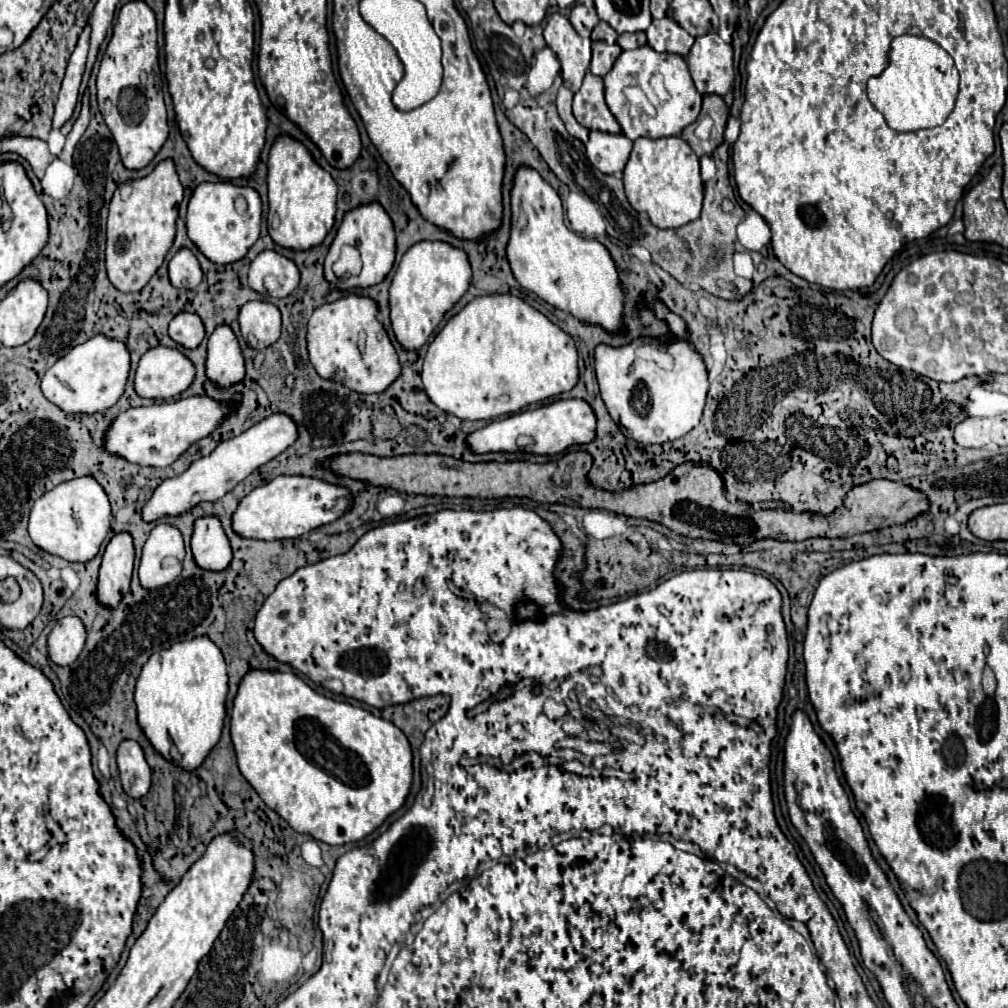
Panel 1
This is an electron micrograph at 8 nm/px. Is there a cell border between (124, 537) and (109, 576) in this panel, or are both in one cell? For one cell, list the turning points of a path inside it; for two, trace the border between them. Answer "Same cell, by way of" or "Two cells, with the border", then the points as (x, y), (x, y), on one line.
Same cell, by way of (121, 561)

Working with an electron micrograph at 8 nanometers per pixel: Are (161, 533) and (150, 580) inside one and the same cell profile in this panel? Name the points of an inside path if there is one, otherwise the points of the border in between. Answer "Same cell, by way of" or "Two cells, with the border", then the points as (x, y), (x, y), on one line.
Same cell, by way of (148, 557)

